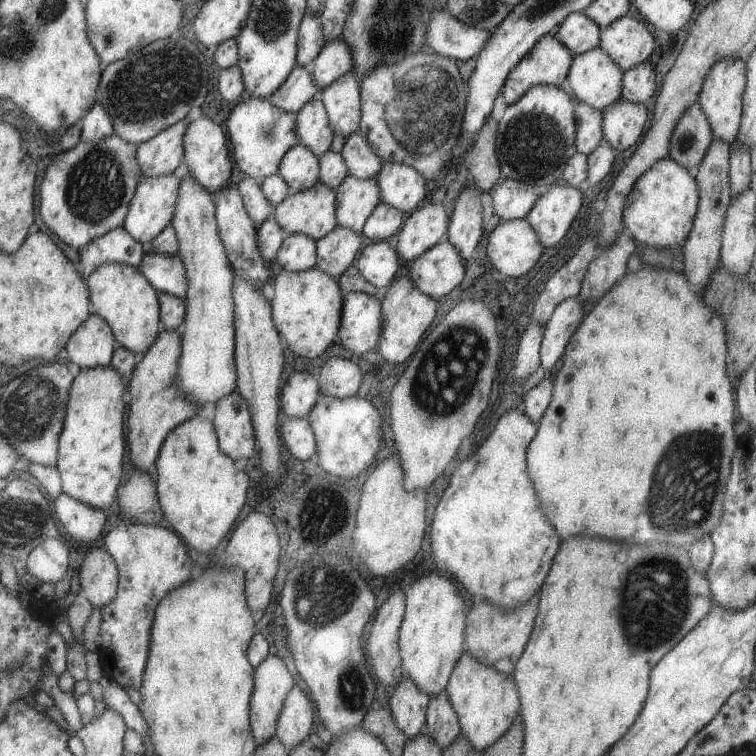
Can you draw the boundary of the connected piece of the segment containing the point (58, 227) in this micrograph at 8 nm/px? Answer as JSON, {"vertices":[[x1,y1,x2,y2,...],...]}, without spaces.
{"vertices":[[94,104,81,122,80,144,66,152,60,152,52,160,40,186,40,214,44,223,62,242,76,249,90,243,90,240,104,236,114,228,123,227,136,188,143,178,142,170,136,162,137,146,122,140,115,133,112,120,102,108,102,104]]}

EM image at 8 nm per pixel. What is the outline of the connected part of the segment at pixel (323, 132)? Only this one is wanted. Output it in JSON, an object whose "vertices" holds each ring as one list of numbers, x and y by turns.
{"vertices":[[317,97,310,100,298,113,296,132,301,144,310,148,315,156,322,156,331,149,335,137,325,105]]}

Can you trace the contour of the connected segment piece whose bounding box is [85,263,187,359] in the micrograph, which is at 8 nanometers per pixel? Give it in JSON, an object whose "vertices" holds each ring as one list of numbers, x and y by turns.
{"vertices":[[126,264,98,266,85,280,90,302,112,330,117,345,139,359,156,343,162,328,176,330,185,322,187,305,176,296,157,292,138,267]]}

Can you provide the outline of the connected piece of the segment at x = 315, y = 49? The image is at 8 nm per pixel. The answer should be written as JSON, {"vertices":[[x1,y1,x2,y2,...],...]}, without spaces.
{"vertices":[[308,12,299,26,297,65,310,68,326,44,319,14]]}

